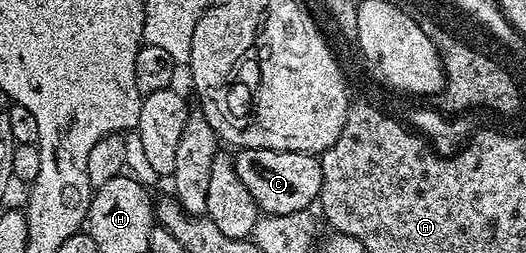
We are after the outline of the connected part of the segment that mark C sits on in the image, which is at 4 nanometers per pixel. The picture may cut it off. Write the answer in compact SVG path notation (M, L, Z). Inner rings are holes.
M243 147L234 155L234 168L240 173L240 181L244 181L248 193L252 193L252 201L256 201L259 212L267 215L287 215L300 213L313 208L322 188L322 165L315 156L305 155L299 151L273 151L259 147Z

